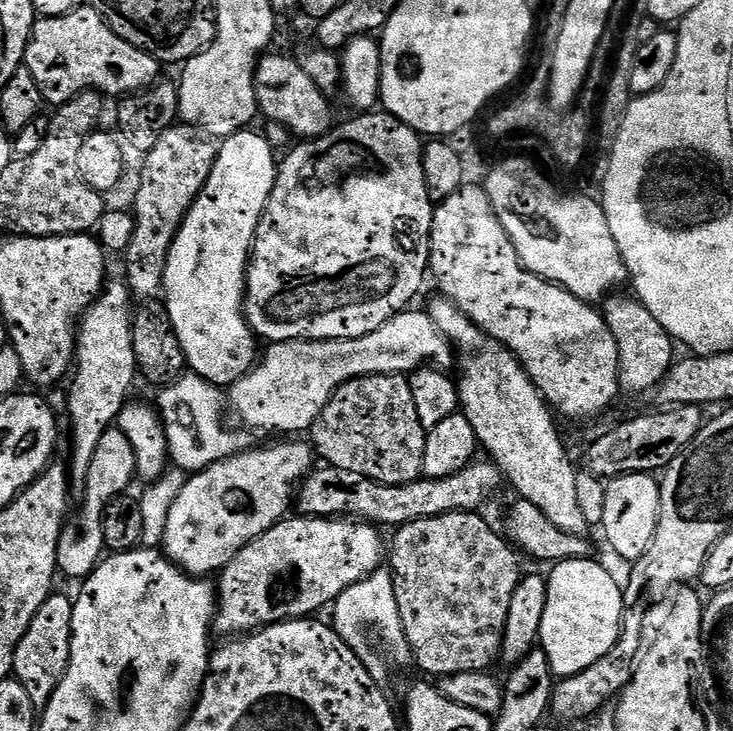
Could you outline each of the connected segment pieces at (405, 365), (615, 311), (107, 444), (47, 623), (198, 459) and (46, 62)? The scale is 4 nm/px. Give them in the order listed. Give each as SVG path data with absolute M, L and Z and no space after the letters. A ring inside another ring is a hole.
M405 310L396 316L391 316L383 326L366 334L362 338L353 340L284 340L281 344L269 343L268 353L259 357L258 363L253 366L241 380L231 385L232 408L241 420L243 427L248 430L257 428L260 432L292 432L288 434L307 433L312 423L322 414L326 402L336 393L336 389L346 382L363 376L377 376L378 374L411 374L417 368L428 365L441 370L451 369L454 364L452 345L434 326L428 317L427 311L412 312Z
M613 294L602 304L604 321L618 346L620 390L621 393L629 392L632 396L638 395L639 392L651 393L673 366L674 341L662 326L662 322L658 322L658 318L654 318L654 314L650 314L650 310L646 310L644 303L637 300L635 295L620 295L624 294Z
M110 430L98 442L95 465L88 472L88 484L82 489L84 496L84 509L80 512L80 521L76 528L65 527L58 542L58 558L56 559L57 569L64 572L72 580L83 581L91 576L96 565L100 563L105 555L104 535L102 534L102 518L108 503L116 496L125 495L137 479L136 463L130 442L126 442L126 434L119 430Z
M59 594L48 596L46 602L38 606L38 614L34 614L34 622L30 622L14 654L12 671L15 679L20 680L22 686L26 686L26 694L30 694L30 702L34 702L38 710L43 710L48 705L54 690L58 690L58 682L62 682L68 669L72 645L73 603L71 595L69 597L59 596Z
M185 375L173 380L165 391L167 393L161 404L158 404L160 421L164 424L164 433L168 439L168 455L175 466L164 472L155 483L147 485L144 490L146 492L139 497L143 528L141 543L151 549L163 543L166 519L174 498L185 485L187 474L201 472L211 464L236 456L249 447L247 431L227 432L224 429L224 408L220 405L221 389L209 380L200 380L196 384L186 384L186 380ZM176 464L184 473L176 468Z
M85 6L65 16L46 16L37 19L32 27L30 42L26 46L23 67L34 74L34 82L38 82L38 90L42 90L45 101L49 105L59 106L73 100L79 92L99 92L105 98L127 98L157 83L156 75L162 71L162 65L150 54L138 50L138 46L130 46L98 14L98 10Z

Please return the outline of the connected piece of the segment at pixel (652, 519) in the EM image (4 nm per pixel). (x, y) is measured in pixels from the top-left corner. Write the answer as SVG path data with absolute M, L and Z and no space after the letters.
M635 472L629 476L617 476L607 481L606 514L602 531L608 544L627 562L634 562L646 554L658 526L660 513L660 486L655 475Z

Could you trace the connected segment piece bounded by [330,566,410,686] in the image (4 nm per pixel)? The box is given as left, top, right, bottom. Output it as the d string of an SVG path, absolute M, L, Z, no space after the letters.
M381 566L362 582L350 586L338 597L331 612L330 620L337 634L348 643L350 650L354 650L354 654L358 654L358 658L366 666L370 678L374 678L376 683L381 686L387 685L388 664L384 661L383 654L372 645L372 636L376 636L377 642L382 647L388 648L389 654L394 659L407 661L410 656L402 618L398 614L398 598L394 598L391 571L387 567Z

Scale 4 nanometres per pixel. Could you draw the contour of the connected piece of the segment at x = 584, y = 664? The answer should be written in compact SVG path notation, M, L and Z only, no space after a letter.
M596 558L564 560L551 565L550 571L538 644L550 658L553 677L563 678L594 666L612 649L620 633L624 593Z

